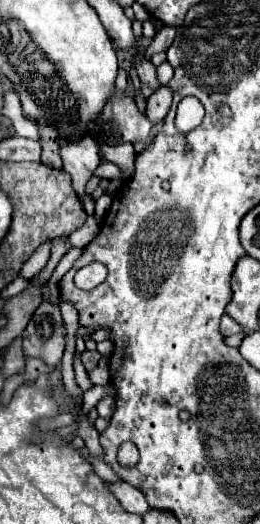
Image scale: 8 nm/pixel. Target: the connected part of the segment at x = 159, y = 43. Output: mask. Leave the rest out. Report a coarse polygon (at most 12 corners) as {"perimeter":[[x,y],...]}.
{"perimeter":[[163,25],[147,47],[145,59],[167,51],[175,39],[175,27]]}

